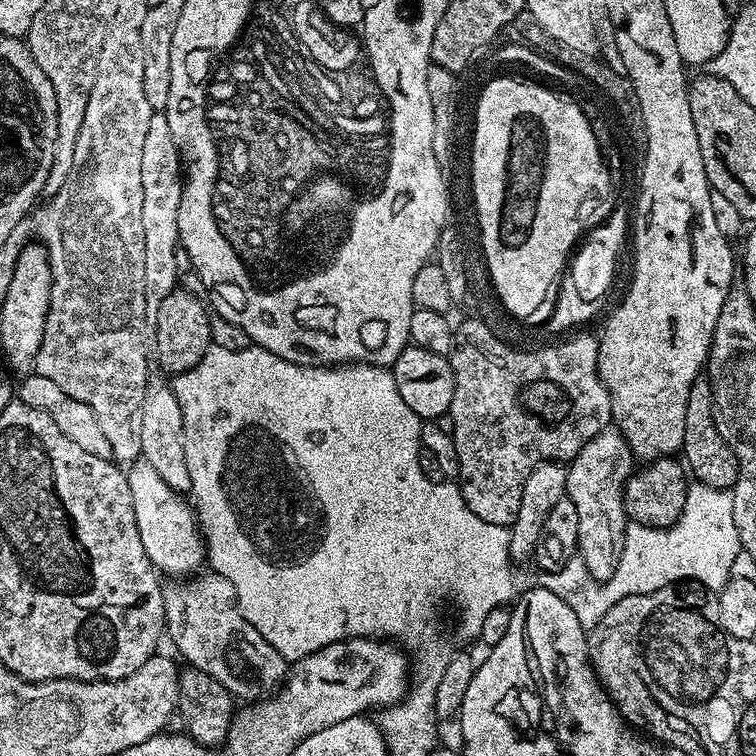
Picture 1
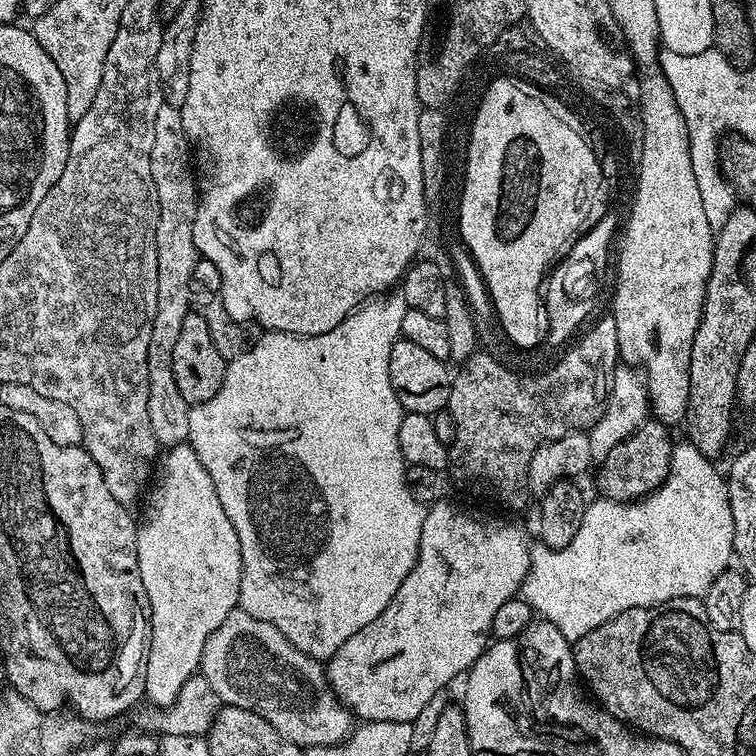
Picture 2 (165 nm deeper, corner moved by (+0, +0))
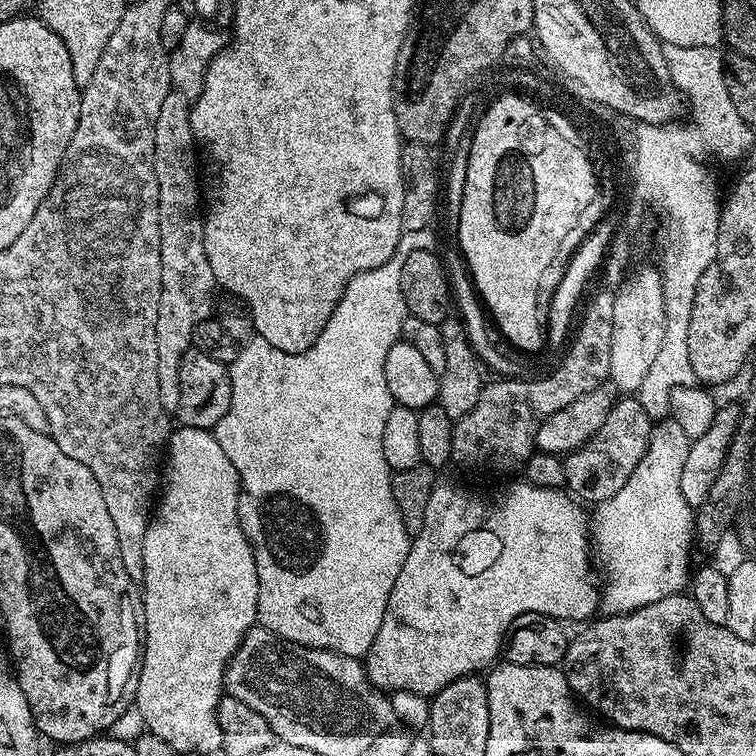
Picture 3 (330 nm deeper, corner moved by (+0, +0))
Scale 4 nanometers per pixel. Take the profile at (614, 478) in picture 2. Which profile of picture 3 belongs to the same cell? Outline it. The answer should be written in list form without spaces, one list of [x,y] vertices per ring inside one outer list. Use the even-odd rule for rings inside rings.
[[[628,394],[617,399],[610,414],[606,414],[606,422],[602,422],[602,430],[595,432],[578,451],[563,457],[567,491],[588,506],[601,504],[618,494],[618,490],[626,486],[626,478],[634,474],[634,466],[638,466],[646,454],[653,423],[635,395]]]

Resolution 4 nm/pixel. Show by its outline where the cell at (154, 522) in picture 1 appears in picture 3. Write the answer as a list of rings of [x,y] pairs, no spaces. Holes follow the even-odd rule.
[[[177,427],[168,437],[166,449],[166,467],[162,472],[162,480],[166,487],[154,508],[154,515],[149,519],[146,538],[142,542],[142,562],[144,563],[144,608],[142,604],[142,659],[138,665],[138,675],[134,680],[136,698],[134,704],[142,712],[144,727],[151,735],[162,738],[162,742],[170,742],[174,750],[181,754],[188,752],[208,752],[211,748],[219,749],[223,745],[222,730],[218,726],[216,707],[221,696],[225,695],[224,671],[238,650],[242,638],[257,623],[258,610],[258,570],[254,562],[254,554],[250,542],[240,525],[238,506],[240,505],[240,479],[238,470],[234,470],[234,462],[226,458],[222,446],[218,446],[215,435],[207,428]]]

